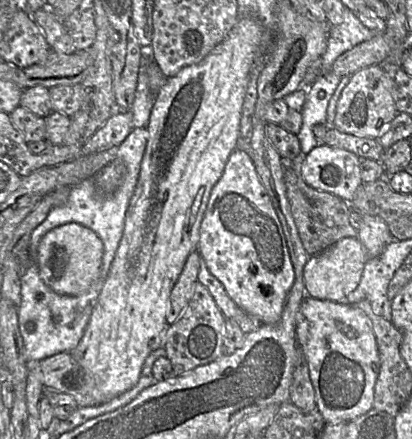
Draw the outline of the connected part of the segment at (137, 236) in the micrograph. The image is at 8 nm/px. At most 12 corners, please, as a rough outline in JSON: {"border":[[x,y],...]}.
{"border":[[262,25],[155,96],[124,232],[69,352],[108,402],[165,345],[237,148]]}

